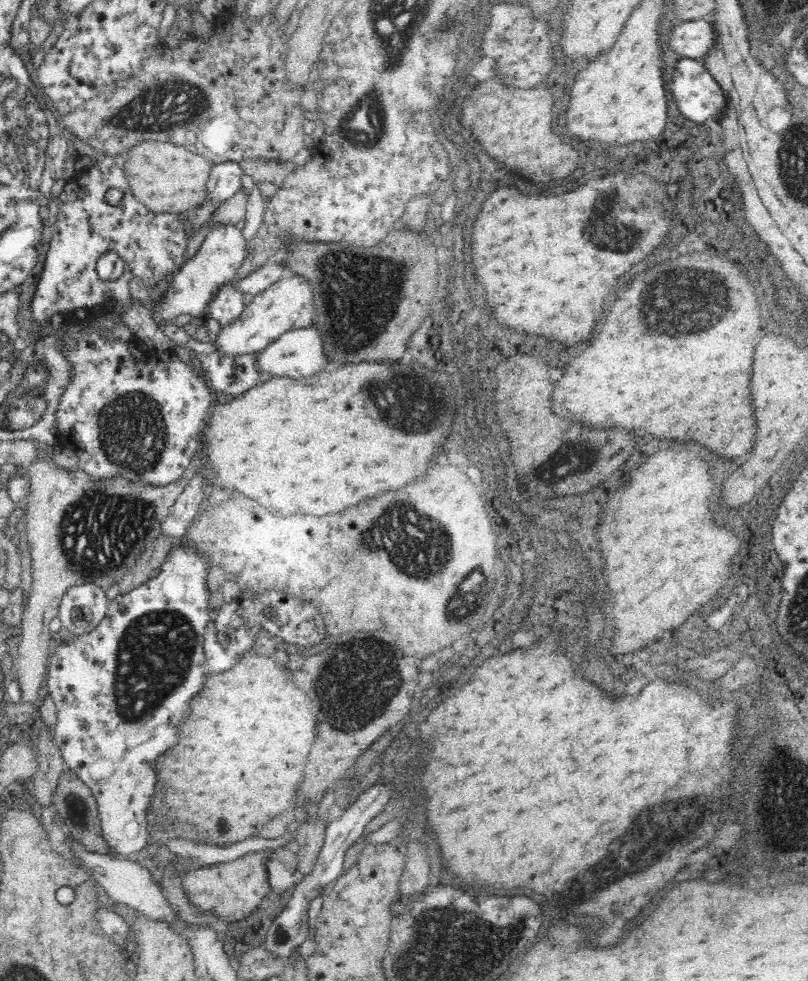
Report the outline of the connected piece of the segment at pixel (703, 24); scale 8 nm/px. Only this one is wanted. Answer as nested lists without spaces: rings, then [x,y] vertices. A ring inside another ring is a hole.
[[[707,19],[680,21],[671,32],[671,49],[693,59],[708,58],[718,41],[717,26]]]

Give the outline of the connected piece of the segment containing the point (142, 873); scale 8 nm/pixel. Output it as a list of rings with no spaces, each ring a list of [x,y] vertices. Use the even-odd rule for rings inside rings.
[[[73,843],[77,854],[82,857],[84,867],[93,871],[93,876],[98,884],[104,887],[105,892],[111,897],[111,903],[126,904],[130,910],[136,910],[156,920],[162,916],[173,916],[172,909],[166,905],[166,899],[154,882],[148,869],[143,868],[133,857],[109,857],[84,851],[80,845]]]

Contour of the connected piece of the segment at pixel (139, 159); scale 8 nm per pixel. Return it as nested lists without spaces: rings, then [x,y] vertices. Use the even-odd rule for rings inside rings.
[[[147,140],[132,146],[127,152],[126,178],[134,196],[154,212],[184,212],[189,208],[202,208],[224,202],[224,198],[213,198],[209,180],[213,160],[180,144]]]

